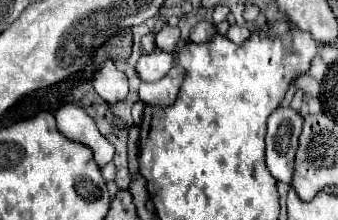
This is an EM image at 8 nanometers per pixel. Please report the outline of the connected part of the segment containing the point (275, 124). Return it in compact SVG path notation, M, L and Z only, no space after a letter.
M279 107L271 113L267 121L265 137L265 163L269 173L281 181L291 183L293 179L293 161L297 151L297 139L301 135L303 117L291 107Z

